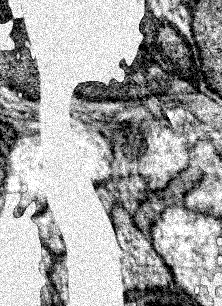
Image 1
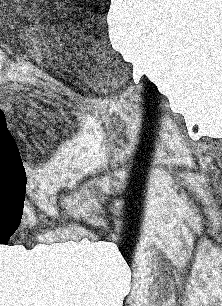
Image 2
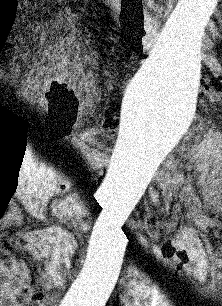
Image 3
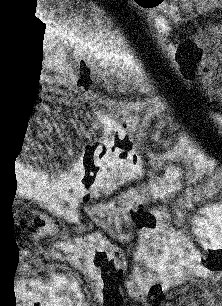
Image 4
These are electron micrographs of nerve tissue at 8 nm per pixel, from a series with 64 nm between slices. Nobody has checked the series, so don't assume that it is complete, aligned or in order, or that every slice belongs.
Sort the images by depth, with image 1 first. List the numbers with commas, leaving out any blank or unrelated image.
1, 2, 3, 4

